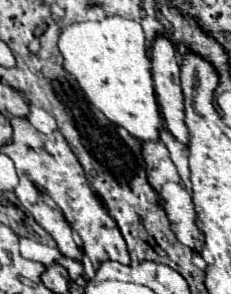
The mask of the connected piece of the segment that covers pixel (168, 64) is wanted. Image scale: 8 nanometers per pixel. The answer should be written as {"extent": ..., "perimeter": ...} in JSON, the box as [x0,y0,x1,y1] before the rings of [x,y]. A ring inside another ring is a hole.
{"extent":[151,37,187,145],"perimeter":[[[157,37],[151,43],[151,73],[157,103],[169,133],[187,145],[187,127],[183,113],[183,93],[179,85],[179,59],[177,49],[169,37]]]}

